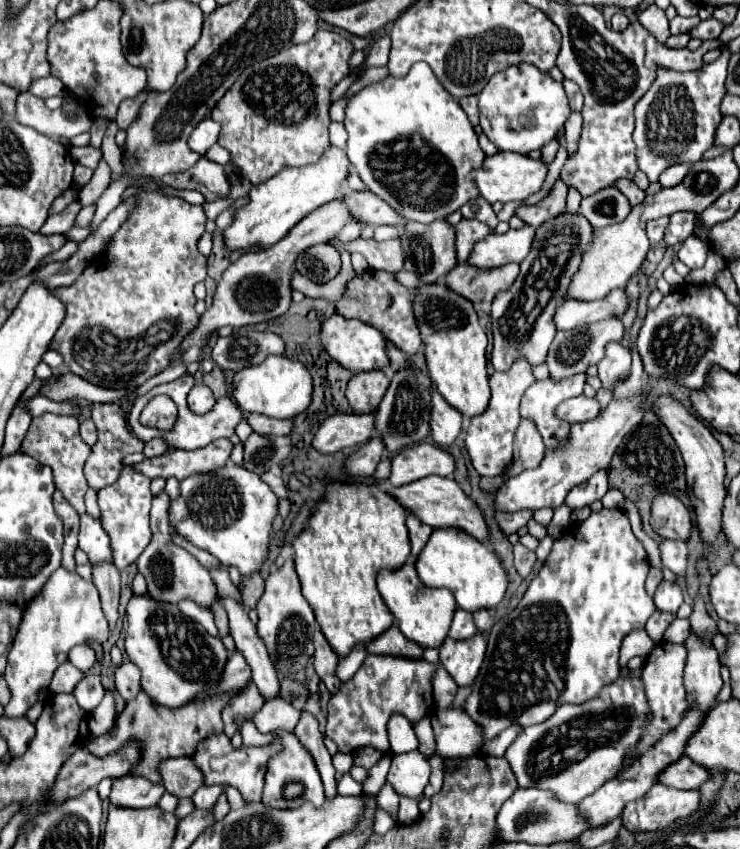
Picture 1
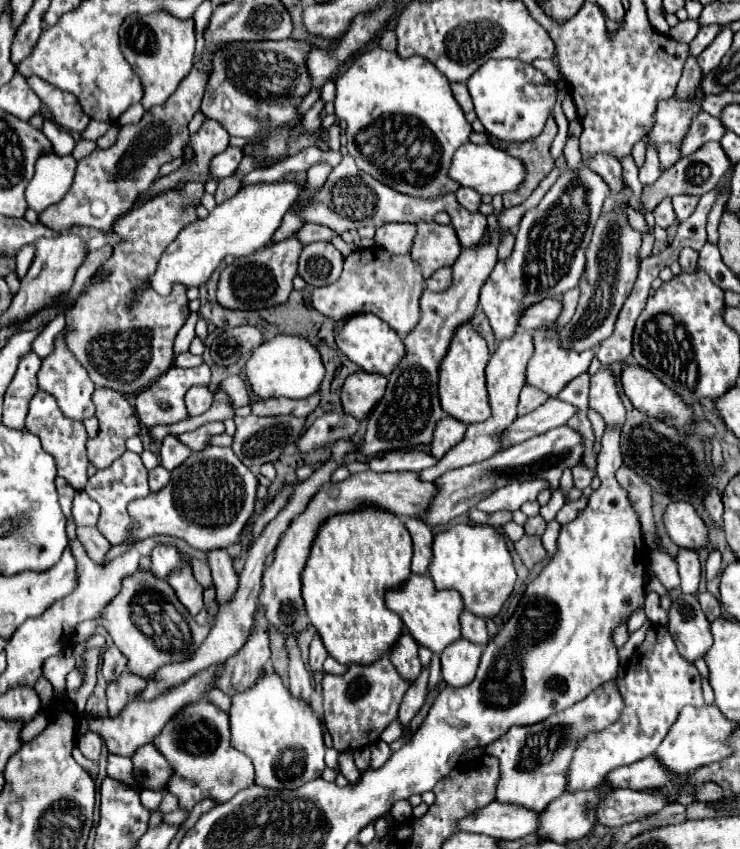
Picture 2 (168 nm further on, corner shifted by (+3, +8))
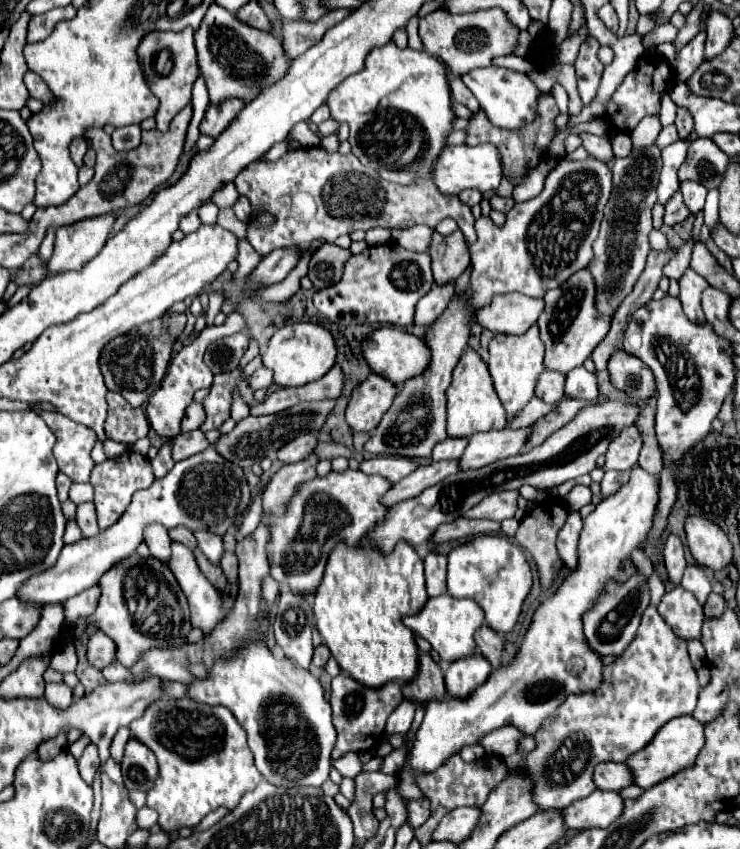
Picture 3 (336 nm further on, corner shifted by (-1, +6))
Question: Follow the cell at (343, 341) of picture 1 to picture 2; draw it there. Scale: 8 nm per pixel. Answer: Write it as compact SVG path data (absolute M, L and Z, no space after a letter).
M358 314L358 316L352 316L350 320L338 322L336 342L338 342L338 348L354 364L360 364L360 368L364 368L364 372L374 372L374 374L382 374L382 376L388 376L406 354L400 336L396 336L396 332L392 332L392 328L388 328L388 324L384 324L384 320L380 320L372 314Z

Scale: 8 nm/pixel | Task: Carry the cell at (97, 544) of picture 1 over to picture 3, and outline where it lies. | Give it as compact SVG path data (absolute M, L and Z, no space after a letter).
M72 484L72 490L70 490L70 500L78 506L78 504L84 504L84 502L92 502L94 500L94 490L90 484Z

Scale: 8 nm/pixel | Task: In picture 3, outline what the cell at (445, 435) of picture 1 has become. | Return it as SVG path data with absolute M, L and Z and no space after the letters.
M446 438L434 446L432 460L446 460L446 458L460 458L464 448L468 444L468 438Z

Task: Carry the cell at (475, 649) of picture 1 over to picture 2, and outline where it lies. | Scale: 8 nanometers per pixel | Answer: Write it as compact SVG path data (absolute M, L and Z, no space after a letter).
M464 638L452 642L442 652L442 678L446 686L466 686L474 680L478 660L482 656L482 646L472 644Z

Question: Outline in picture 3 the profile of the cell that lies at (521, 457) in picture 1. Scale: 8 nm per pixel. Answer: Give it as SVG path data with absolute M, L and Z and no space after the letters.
M544 370L536 382L536 398L546 404L558 404L564 396L564 376Z

